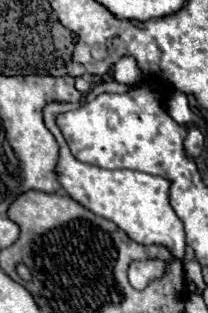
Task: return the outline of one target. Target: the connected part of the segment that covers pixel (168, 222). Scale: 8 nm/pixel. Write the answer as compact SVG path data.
M48 103L44 107L44 123L60 145L60 161L58 161L56 173L58 173L58 181L62 183L62 187L68 191L68 195L74 201L78 201L92 213L114 221L132 241L144 243L144 245L162 245L172 253L174 259L182 261L186 255L186 233L184 233L182 221L178 219L178 215L174 213L174 209L170 205L170 181L164 177L154 177L154 175L142 173L142 171L102 169L102 167L78 161L70 153L60 129L54 123L54 117L58 113L70 111L74 107L78 107L78 105Z

